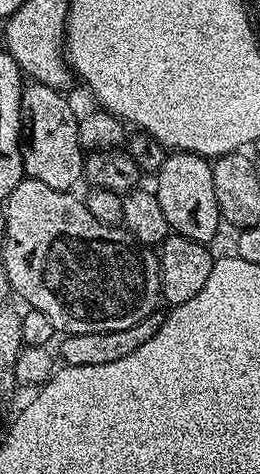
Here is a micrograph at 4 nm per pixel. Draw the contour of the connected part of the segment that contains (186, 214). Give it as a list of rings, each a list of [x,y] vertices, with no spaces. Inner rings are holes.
[[[170,153],[163,168],[157,171],[155,181],[159,208],[163,208],[163,216],[167,216],[170,231],[209,244],[223,221],[219,200],[215,200],[215,180],[210,159],[200,158],[197,154]]]

